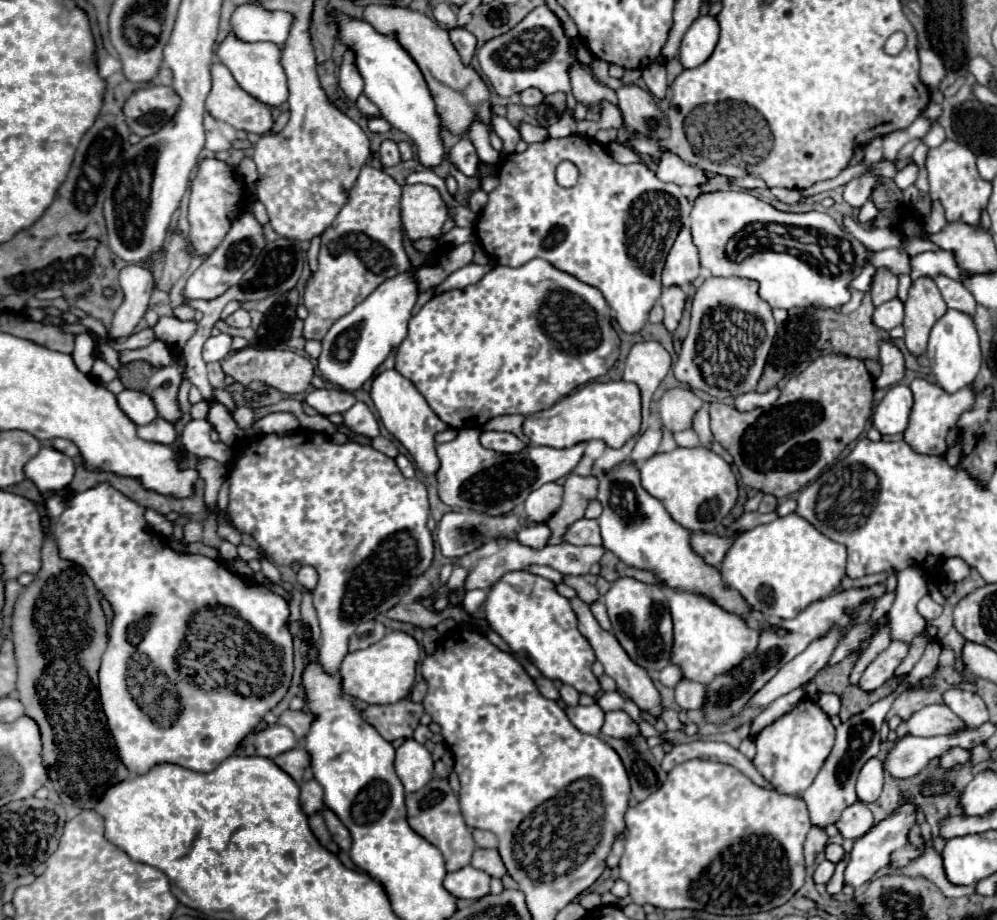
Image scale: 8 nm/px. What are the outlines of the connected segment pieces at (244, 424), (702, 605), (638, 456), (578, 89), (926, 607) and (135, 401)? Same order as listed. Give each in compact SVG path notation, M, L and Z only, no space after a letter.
M238 406L238 408L234 410L234 420L236 420L236 424L238 424L242 430L248 428L248 426L252 426L252 424L254 424L252 406Z
M692 592L670 594L670 614L674 624L672 664L682 670L682 678L700 684L710 684L716 676L730 672L740 660L750 658L756 650L760 632L748 626L740 616L730 614L716 606L712 600Z
M648 428L648 430L638 438L638 442L636 442L634 450L632 450L630 460L640 466L644 460L648 460L652 454L656 454L656 450L658 450L658 446L660 446L660 440L662 440L662 430L652 430L652 428Z
M578 62L570 68L570 80L572 80L572 94L576 102L584 104L592 112L600 112L600 102L604 100L610 104L618 104L616 92L608 86L600 86L592 78L592 74Z
M926 594L926 596L918 602L918 612L930 622L930 620L934 620L934 618L938 618L938 616L942 614L942 606L936 604L936 602L930 598L930 594Z
M122 390L118 394L118 406L136 426L144 426L144 424L150 424L152 420L156 420L154 402L144 392Z

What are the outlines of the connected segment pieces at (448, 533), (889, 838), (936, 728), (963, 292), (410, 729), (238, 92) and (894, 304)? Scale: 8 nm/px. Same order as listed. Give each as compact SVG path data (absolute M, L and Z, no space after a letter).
M472 510L448 512L438 524L438 544L444 556L460 558L492 538L516 538L518 516L486 516Z
M900 804L892 810L892 814L888 814L884 820L880 820L878 824L874 824L874 828L870 828L862 838L856 840L854 848L852 848L852 858L850 858L850 864L846 868L846 876L844 876L844 882L858 888L862 884L866 884L868 880L874 878L874 874L890 864L890 854L894 850L900 850L900 848L908 848L910 840L908 840L908 834L910 830L918 828L918 822L916 822L916 806L914 804Z
M932 704L914 712L908 720L902 720L896 734L902 736L938 736L964 730L964 722L944 704Z
M938 276L938 278L934 278L934 282L938 284L938 288L942 292L942 298L948 304L948 308L954 308L954 310L960 310L960 312L966 312L966 314L974 316L976 300L960 282L948 280L946 276Z
M400 700L388 706L368 706L360 710L360 714L364 722L374 726L384 740L392 742L398 738L412 738L424 708L412 700Z
M220 62L212 64L212 90L210 90L208 98L206 98L206 110L216 120L228 122L238 130L264 134L264 132L270 132L270 128L272 128L272 110L268 106L264 106L262 102L258 102L256 98L252 98L248 92L244 92L238 86L238 82L234 80L232 72Z
M892 298L884 302L874 312L874 324L886 332L892 330L894 326L900 326L902 318L904 318L904 304L900 298Z

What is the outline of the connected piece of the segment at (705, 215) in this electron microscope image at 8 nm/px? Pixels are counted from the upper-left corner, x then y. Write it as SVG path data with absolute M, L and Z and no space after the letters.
M716 190L716 192L702 192L694 202L692 202L692 212L690 212L690 230L692 230L692 238L694 238L694 244L698 246L698 252L700 252L700 264L704 268L710 270L712 276L740 276L740 278L752 278L752 280L758 280L760 282L760 296L772 306L772 308L784 308L784 310L790 310L790 308L820 308L820 310L838 310L840 306L844 306L848 300L850 300L850 282L862 272L862 268L868 264L868 256L870 256L870 250L858 242L848 230L840 228L832 216L824 214L824 212L780 212L776 210L772 204L752 196L750 192L744 192L744 190Z

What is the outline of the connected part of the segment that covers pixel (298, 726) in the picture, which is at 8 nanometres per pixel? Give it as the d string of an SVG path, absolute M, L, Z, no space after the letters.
M286 710L282 716L280 716L280 724L288 726L298 740L306 738L306 734L310 732L310 726L314 722L314 714L312 712L294 712L294 710Z

